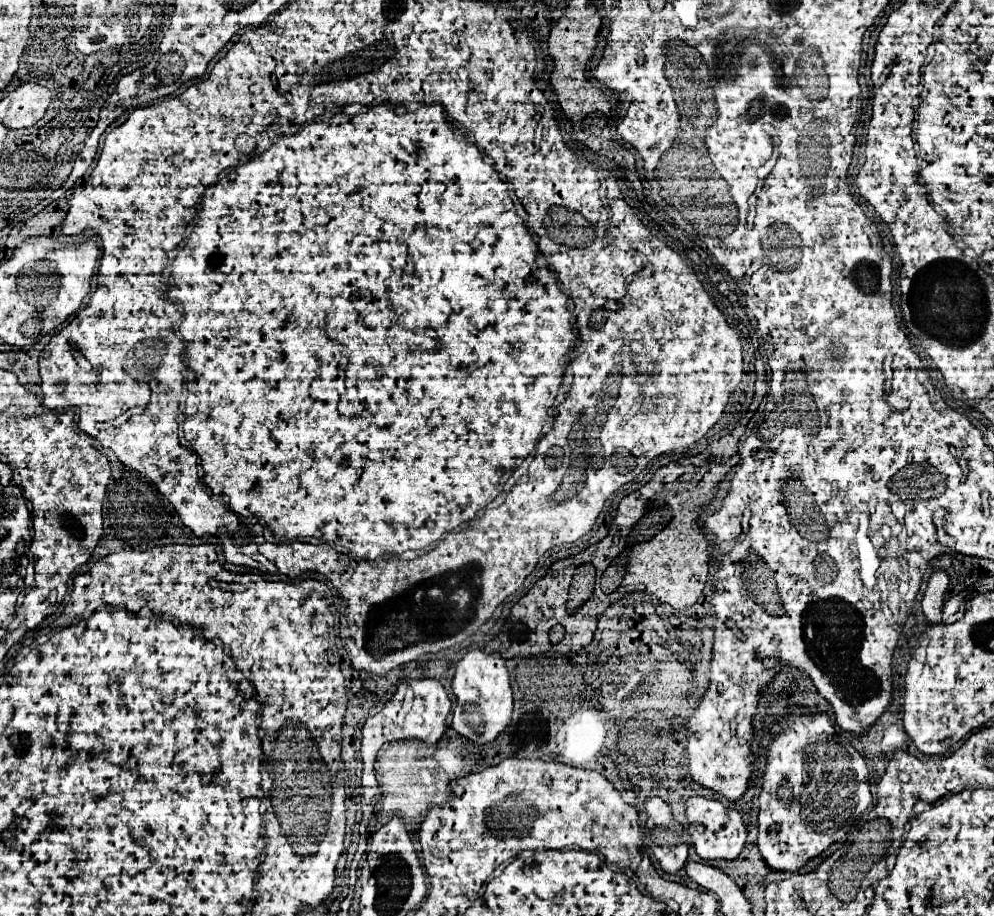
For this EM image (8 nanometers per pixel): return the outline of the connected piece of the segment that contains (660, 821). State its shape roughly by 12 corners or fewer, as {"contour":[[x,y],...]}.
{"contour":[[659,797],[647,799],[646,827],[661,826],[678,832],[683,826]]}

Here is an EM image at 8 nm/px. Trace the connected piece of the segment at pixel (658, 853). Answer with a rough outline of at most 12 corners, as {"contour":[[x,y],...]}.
{"contour":[[653,847],[661,869],[675,875],[689,855],[689,847]]}

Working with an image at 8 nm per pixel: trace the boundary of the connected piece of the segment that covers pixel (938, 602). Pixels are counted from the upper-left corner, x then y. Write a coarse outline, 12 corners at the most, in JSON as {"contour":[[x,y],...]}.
{"contour":[[931,575],[923,601],[927,625],[941,623],[949,577]]}

